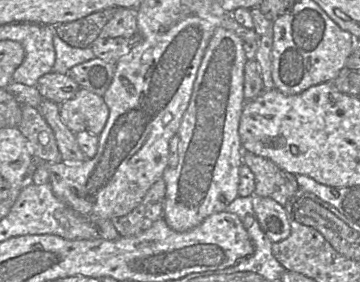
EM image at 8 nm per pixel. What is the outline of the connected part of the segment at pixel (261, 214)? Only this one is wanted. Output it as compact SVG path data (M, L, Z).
M254 195L253 210L261 230L272 243L290 235L290 223L284 206L271 198Z

